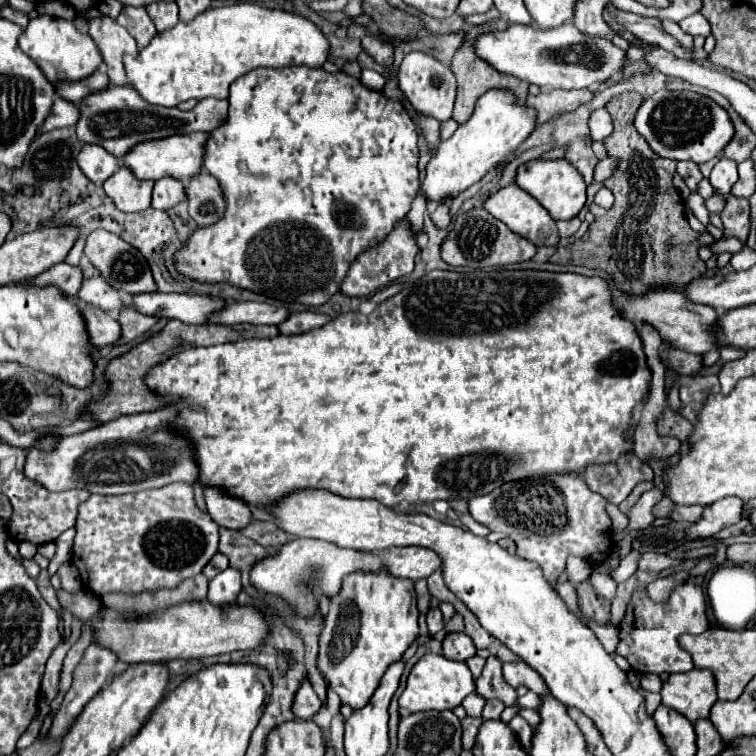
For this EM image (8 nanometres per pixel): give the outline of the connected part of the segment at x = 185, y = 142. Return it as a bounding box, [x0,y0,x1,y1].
[123,131,209,181]

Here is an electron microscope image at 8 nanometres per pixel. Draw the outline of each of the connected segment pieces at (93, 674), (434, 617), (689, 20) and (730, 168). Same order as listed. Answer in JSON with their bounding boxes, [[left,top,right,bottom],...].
[[49,641,119,737],[427,607,445,635],[679,13,711,37],[709,157,737,195]]

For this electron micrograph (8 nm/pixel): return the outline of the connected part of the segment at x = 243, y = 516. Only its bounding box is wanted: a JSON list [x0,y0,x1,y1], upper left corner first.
[203,485,251,529]

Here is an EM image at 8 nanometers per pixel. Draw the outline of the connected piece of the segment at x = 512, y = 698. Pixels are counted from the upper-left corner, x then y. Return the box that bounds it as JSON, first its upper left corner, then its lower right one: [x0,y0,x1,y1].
[475,655,517,707]

